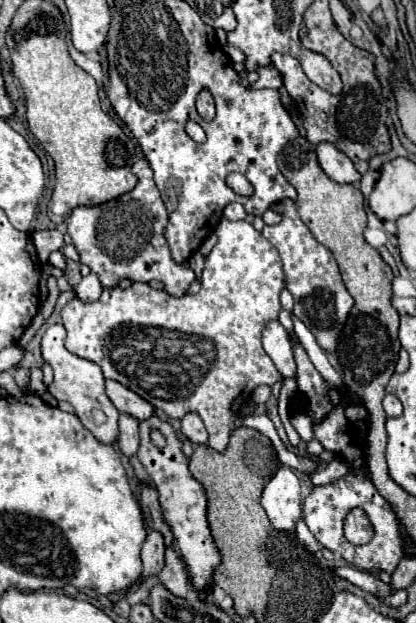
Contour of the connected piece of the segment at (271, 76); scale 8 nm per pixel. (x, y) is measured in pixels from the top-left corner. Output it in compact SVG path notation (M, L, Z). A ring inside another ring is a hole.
M259 66L257 74L259 74L259 82L251 84L251 88L279 88L283 84L275 66Z

